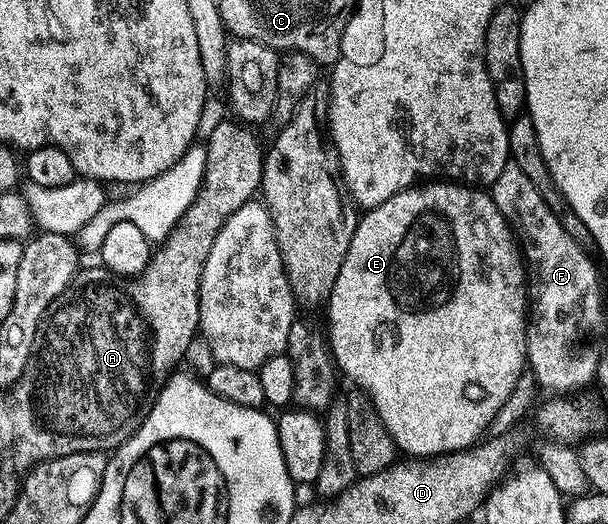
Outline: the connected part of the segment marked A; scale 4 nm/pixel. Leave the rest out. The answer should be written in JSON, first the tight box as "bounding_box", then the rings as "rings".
{"bounding_box":[16,121,266,467],"rings":[[[231,121],[232,123],[220,123],[208,135],[206,146],[206,169],[204,170],[204,180],[200,186],[200,191],[194,197],[194,201],[190,205],[190,209],[186,209],[186,213],[179,221],[176,222],[176,228],[173,229],[167,239],[155,248],[154,254],[149,262],[147,270],[139,277],[131,278],[129,281],[117,282],[115,278],[108,279],[88,279],[85,283],[77,282],[55,304],[56,315],[49,315],[44,322],[48,324],[48,335],[39,335],[38,339],[44,341],[44,367],[41,368],[43,374],[42,383],[44,384],[44,400],[48,406],[52,408],[53,415],[56,415],[56,423],[52,425],[52,429],[48,431],[44,427],[42,431],[36,429],[28,429],[26,425],[16,429],[16,437],[24,439],[24,445],[18,449],[20,451],[20,467],[22,465],[31,465],[35,467],[38,463],[43,463],[45,459],[57,459],[63,455],[77,455],[83,451],[103,451],[111,452],[126,442],[140,428],[140,423],[144,420],[145,414],[150,406],[150,401],[160,394],[160,388],[164,386],[164,380],[177,370],[178,364],[184,359],[186,349],[190,345],[190,341],[197,338],[198,328],[200,325],[200,282],[202,281],[202,269],[206,265],[206,257],[210,257],[210,249],[214,249],[214,237],[218,237],[218,233],[222,229],[222,225],[226,225],[226,221],[238,209],[242,209],[242,205],[253,202],[254,196],[260,191],[260,178],[264,172],[264,156],[266,154],[265,144],[260,144],[260,139],[255,135],[251,126],[245,125],[240,121]]]}

